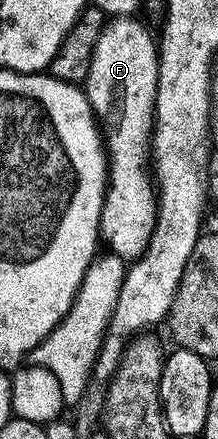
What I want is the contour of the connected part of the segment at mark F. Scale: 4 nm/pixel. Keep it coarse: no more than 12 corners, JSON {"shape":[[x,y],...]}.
{"shape":[[131,17],[105,25],[88,102],[106,139],[100,236],[135,260],[157,197],[146,162],[158,46]]}

